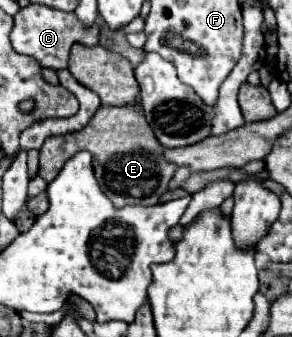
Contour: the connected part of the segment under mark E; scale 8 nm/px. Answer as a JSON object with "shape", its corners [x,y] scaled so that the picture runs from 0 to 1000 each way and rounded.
{"shape":[[[342,315],[315,344],[308,368],[281,380],[281,392],[233,404],[178,404],[137,439],[137,504],[130,522],[164,546],[199,522],[226,475],[240,475],[260,451],[301,445],[315,457],[315,493],[329,534],[349,570],[397,611],[527,611],[548,582],[575,564],[575,540],[589,534],[603,499],[596,487],[568,487],[555,475],[555,427],[541,427],[521,380],[500,368],[493,344],[473,338],[473,320],[404,320],[404,315]]]}

